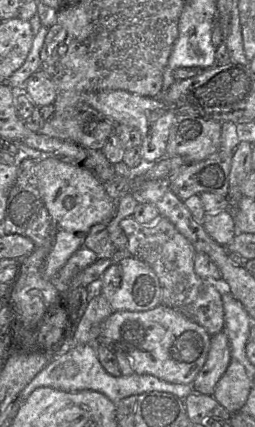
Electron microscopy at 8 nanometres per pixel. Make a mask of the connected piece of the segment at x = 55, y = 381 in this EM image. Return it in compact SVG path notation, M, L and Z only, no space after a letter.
M94 344L70 345L65 347L61 353L52 358L52 360L40 371L33 379L22 389L19 398L25 401L29 395L39 387L51 387L64 391L92 390L107 396L112 402L136 394L150 391L169 392L181 399L185 399L194 392L192 384L176 384L161 380L153 375L133 373L132 375L112 376L106 372L98 360Z

